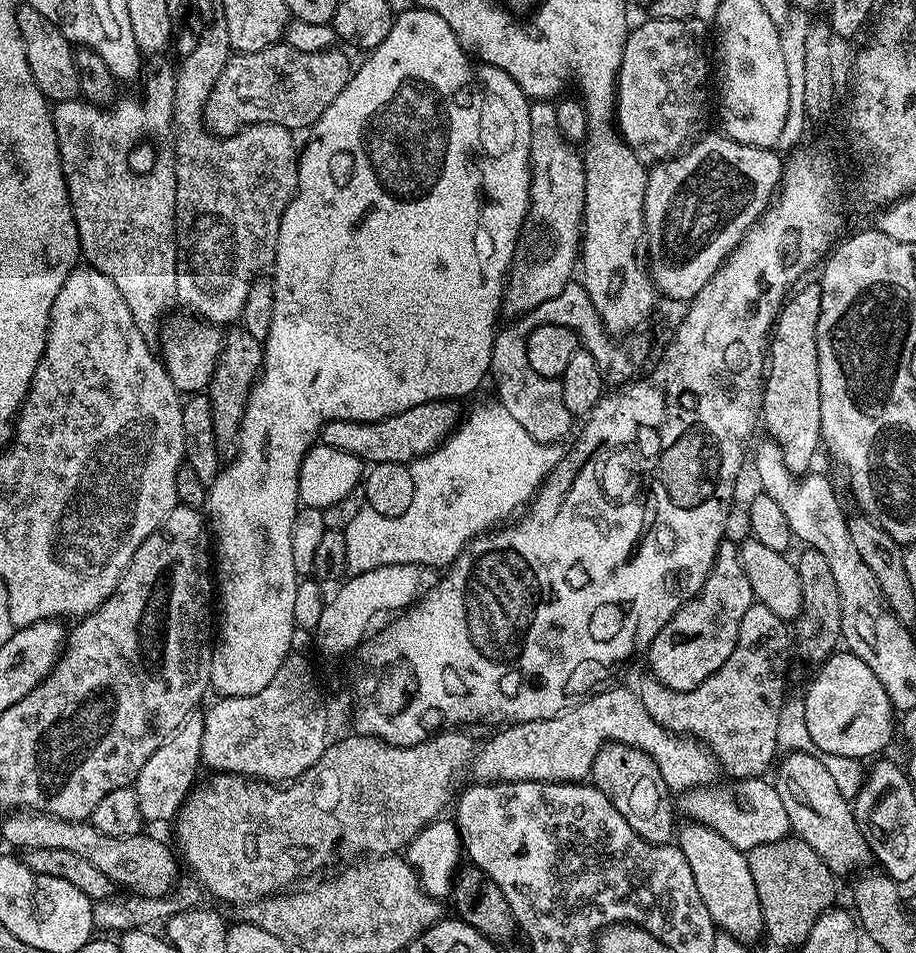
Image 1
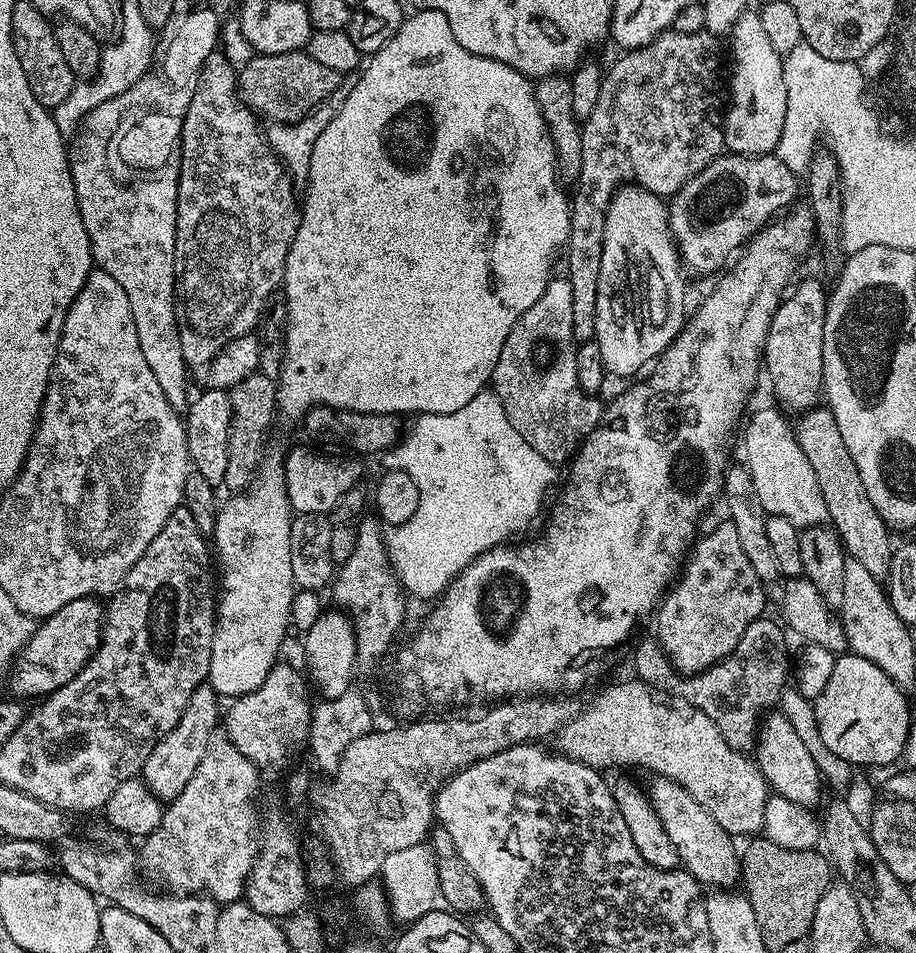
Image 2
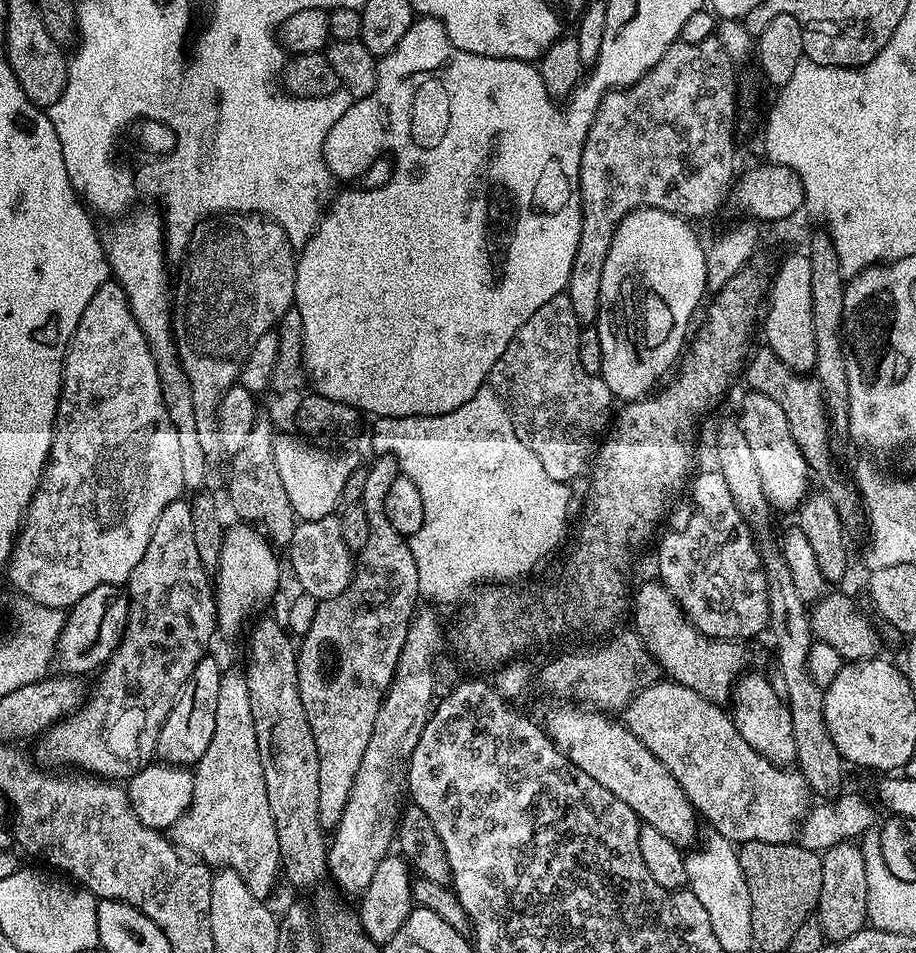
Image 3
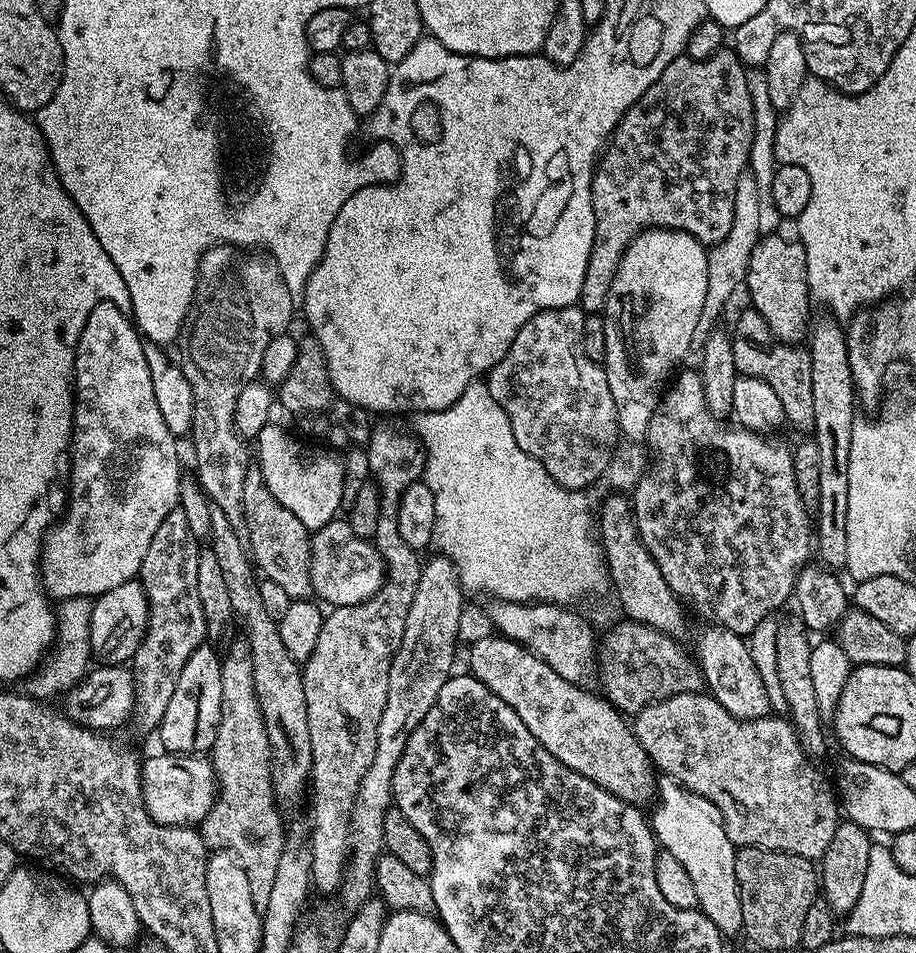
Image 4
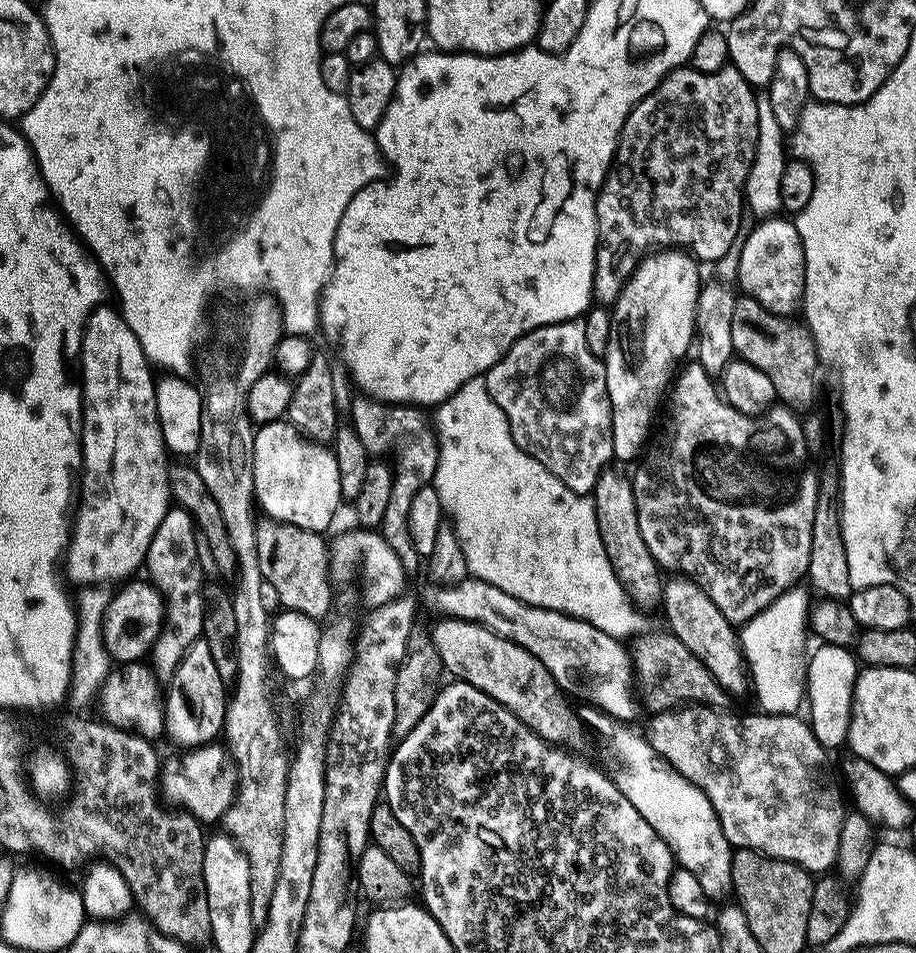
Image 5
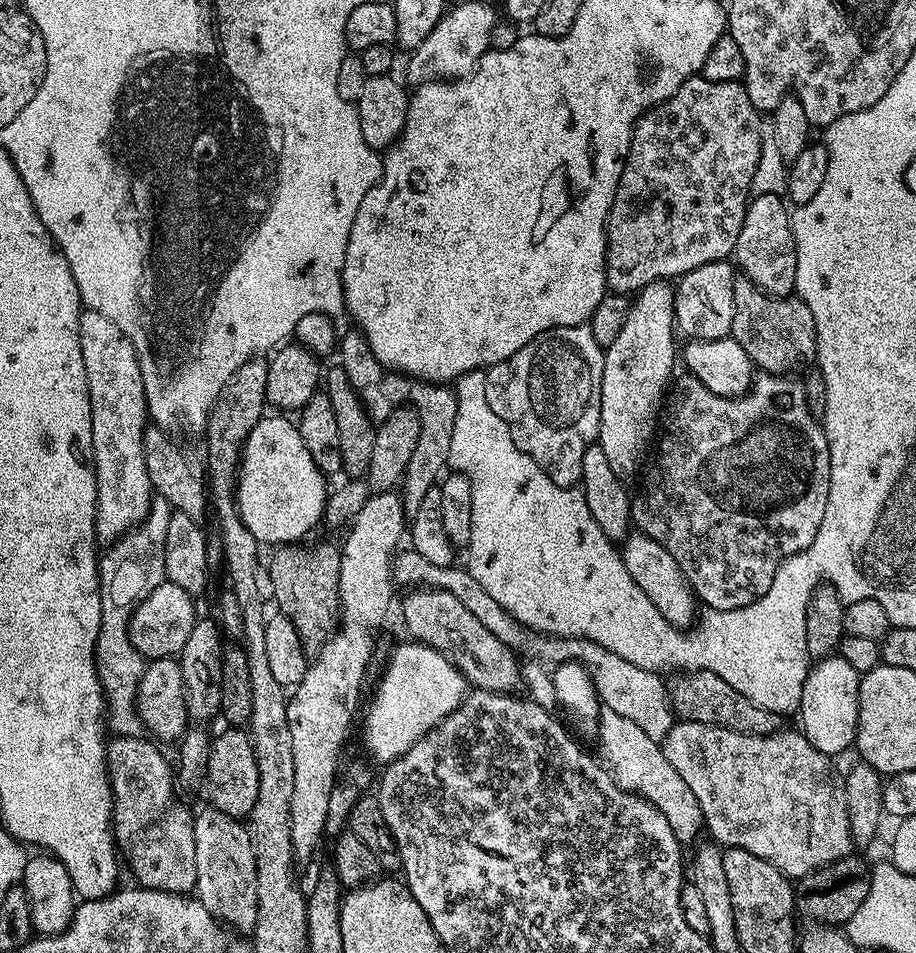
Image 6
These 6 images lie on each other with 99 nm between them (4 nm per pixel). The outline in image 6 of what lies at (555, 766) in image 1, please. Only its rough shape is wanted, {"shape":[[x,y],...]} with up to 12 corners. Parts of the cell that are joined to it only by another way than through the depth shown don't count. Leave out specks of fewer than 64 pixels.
{"shape":[[680,720],[662,741],[704,826],[789,878],[853,851],[800,730]]}

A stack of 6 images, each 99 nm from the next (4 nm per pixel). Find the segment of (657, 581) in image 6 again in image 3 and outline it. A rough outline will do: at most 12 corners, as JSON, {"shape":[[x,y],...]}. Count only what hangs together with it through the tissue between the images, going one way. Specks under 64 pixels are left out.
{"shape":[[771,679],[732,685],[738,734],[772,764],[796,764],[794,722]]}

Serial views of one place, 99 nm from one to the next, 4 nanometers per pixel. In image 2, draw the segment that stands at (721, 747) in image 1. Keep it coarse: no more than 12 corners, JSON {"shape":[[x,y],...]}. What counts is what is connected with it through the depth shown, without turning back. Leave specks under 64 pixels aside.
{"shape":[[750,622],[725,660],[677,672],[659,640],[635,679],[751,749],[790,680],[785,629]]}

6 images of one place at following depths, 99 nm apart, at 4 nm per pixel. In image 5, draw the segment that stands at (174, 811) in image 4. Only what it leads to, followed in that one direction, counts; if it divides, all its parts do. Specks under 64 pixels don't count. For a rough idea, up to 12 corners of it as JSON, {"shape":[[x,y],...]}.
{"shape":[[213,742],[163,761],[169,801],[209,826],[236,800],[240,774]]}

